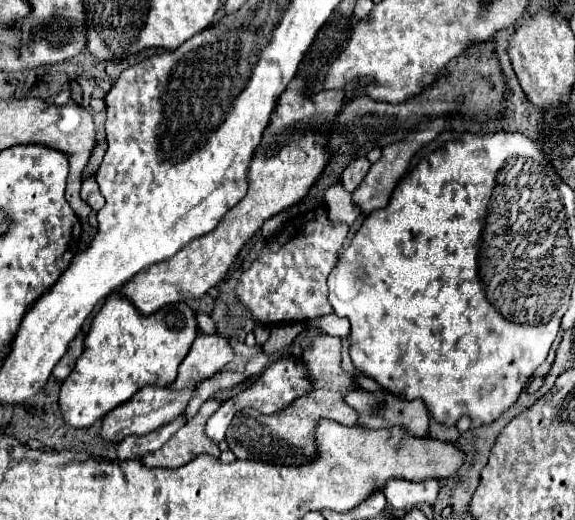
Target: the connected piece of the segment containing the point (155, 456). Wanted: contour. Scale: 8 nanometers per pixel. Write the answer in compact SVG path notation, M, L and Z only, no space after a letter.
M207 400L201 404L199 412L179 430L171 436L171 440L159 450L151 452L141 458L141 462L149 468L177 468L187 464L199 454L209 454L213 458L219 458L219 448L213 444L205 434L205 424L211 418L211 414L219 408L217 400Z

